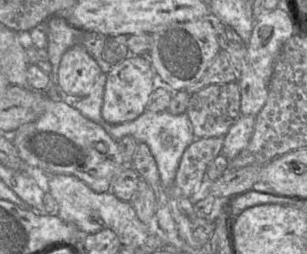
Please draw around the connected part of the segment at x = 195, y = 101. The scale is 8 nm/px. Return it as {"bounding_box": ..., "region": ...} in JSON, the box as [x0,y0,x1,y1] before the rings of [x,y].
{"bounding_box":[187,82,240,138],"region":[[[237,82],[211,84],[190,96],[187,115],[195,138],[224,137],[240,117]]]}

